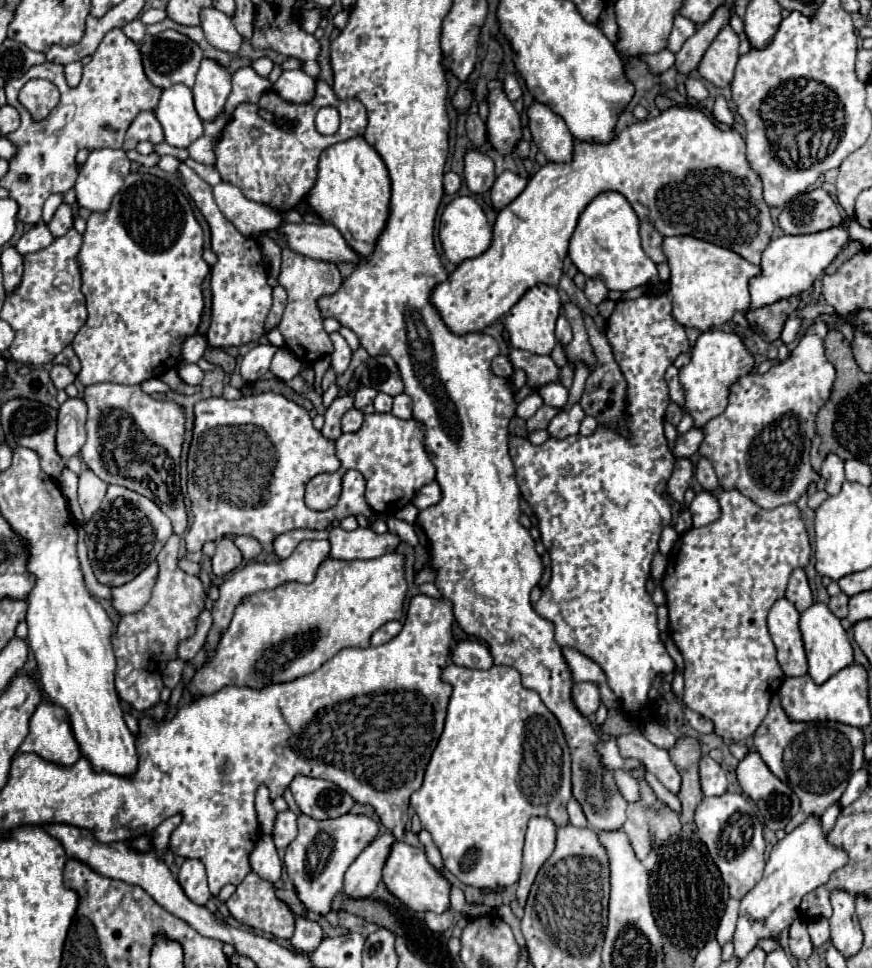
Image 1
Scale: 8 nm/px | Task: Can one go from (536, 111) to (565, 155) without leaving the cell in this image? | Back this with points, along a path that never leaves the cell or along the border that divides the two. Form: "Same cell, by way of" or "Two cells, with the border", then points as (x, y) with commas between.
Same cell, by way of (567, 141)

